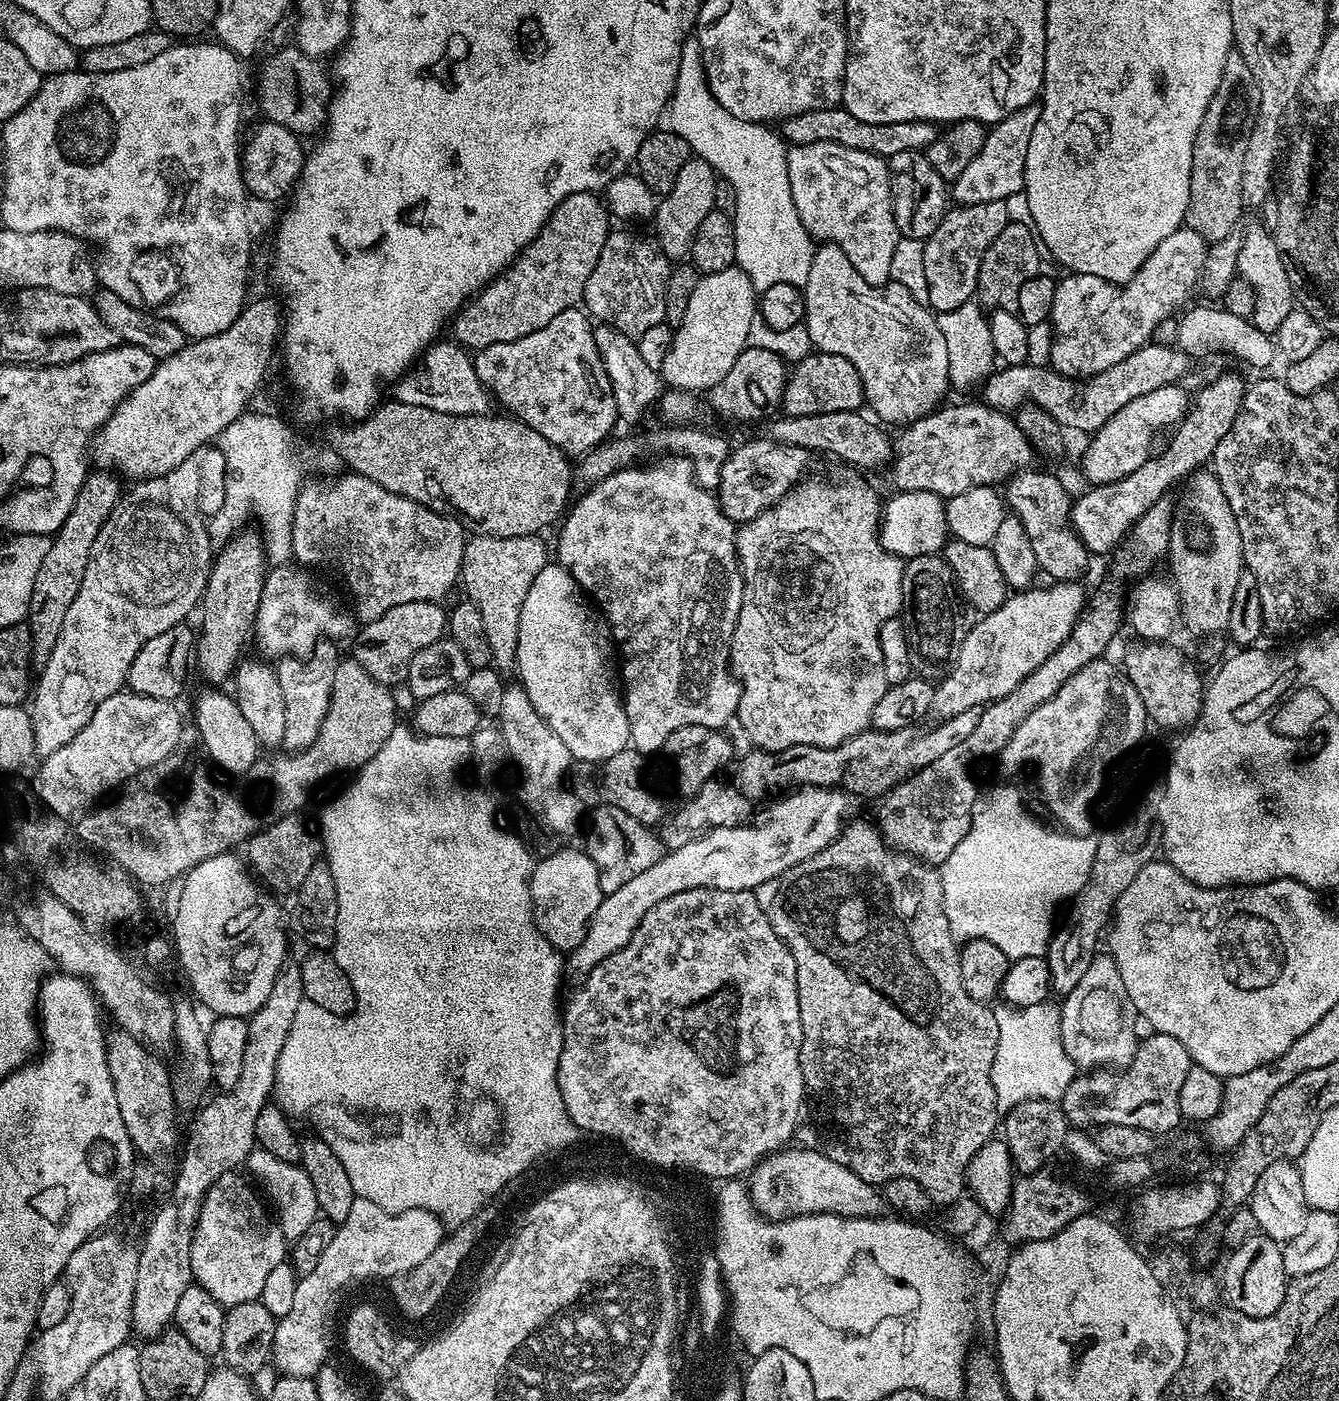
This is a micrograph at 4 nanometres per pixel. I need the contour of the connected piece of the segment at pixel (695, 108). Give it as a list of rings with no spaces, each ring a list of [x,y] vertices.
[[[695,38],[685,39],[682,46],[682,58],[678,62],[678,78],[676,85],[672,91],[672,99],[670,107],[666,112],[666,120],[669,120],[671,131],[677,132],[687,144],[692,147],[693,153],[699,159],[706,161],[708,165],[715,170],[717,177],[728,179],[728,184],[732,187],[732,192],[736,195],[736,212],[734,211],[734,234],[736,235],[736,262],[735,267],[740,268],[750,278],[750,282],[756,287],[757,293],[766,291],[770,286],[778,286],[778,282],[786,282],[790,286],[803,289],[806,278],[810,278],[810,262],[812,261],[812,253],[814,251],[814,241],[808,235],[806,226],[802,226],[802,218],[798,218],[798,210],[794,204],[794,194],[790,192],[790,174],[788,173],[788,148],[785,141],[782,139],[779,131],[771,132],[769,125],[764,122],[754,120],[743,120],[742,118],[734,118],[734,114],[730,114],[730,110],[726,110],[714,98],[714,94],[708,85],[708,79],[704,73],[704,55],[700,52],[700,41]]]

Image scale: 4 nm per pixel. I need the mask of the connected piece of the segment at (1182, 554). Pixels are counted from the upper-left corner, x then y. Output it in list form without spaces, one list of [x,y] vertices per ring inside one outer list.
[[[1215,471],[1194,472],[1187,484],[1188,489],[1179,494],[1175,505],[1166,560],[1172,563],[1170,580],[1180,597],[1183,623],[1188,623],[1194,635],[1212,638],[1228,627],[1234,589],[1240,573],[1245,571],[1242,534],[1238,534],[1234,510],[1222,494]]]

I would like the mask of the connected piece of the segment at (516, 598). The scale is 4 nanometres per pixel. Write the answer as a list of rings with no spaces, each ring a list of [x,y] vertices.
[[[476,534],[465,543],[460,567],[460,580],[467,599],[473,600],[482,614],[482,627],[490,642],[492,664],[501,673],[515,669],[518,650],[518,622],[522,618],[522,602],[530,590],[538,570],[549,563],[550,548],[535,536],[486,536]]]

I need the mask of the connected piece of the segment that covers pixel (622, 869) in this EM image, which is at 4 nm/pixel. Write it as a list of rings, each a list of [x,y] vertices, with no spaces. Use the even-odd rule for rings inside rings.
[[[605,803],[598,806],[593,814],[591,811],[587,821],[589,824],[584,850],[595,862],[601,893],[608,895],[660,860],[664,853],[664,847],[659,835],[649,825],[636,820],[622,808]]]

